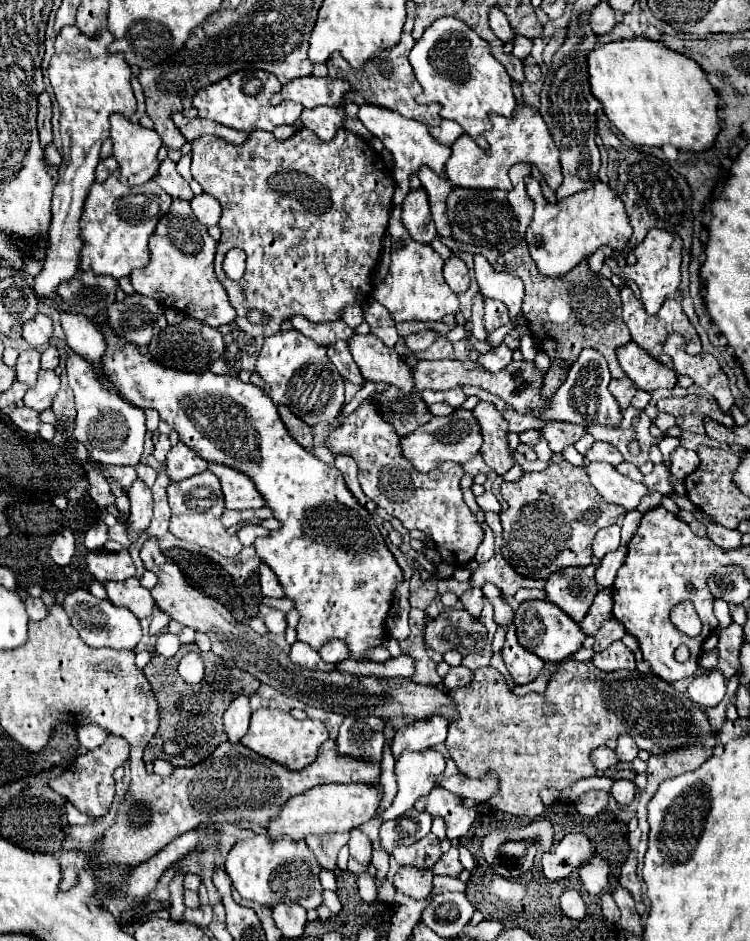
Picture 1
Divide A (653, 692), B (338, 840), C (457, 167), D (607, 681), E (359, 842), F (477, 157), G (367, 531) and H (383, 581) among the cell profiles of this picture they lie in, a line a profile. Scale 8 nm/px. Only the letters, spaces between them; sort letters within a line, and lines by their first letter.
A D
B
C F
E
G H

